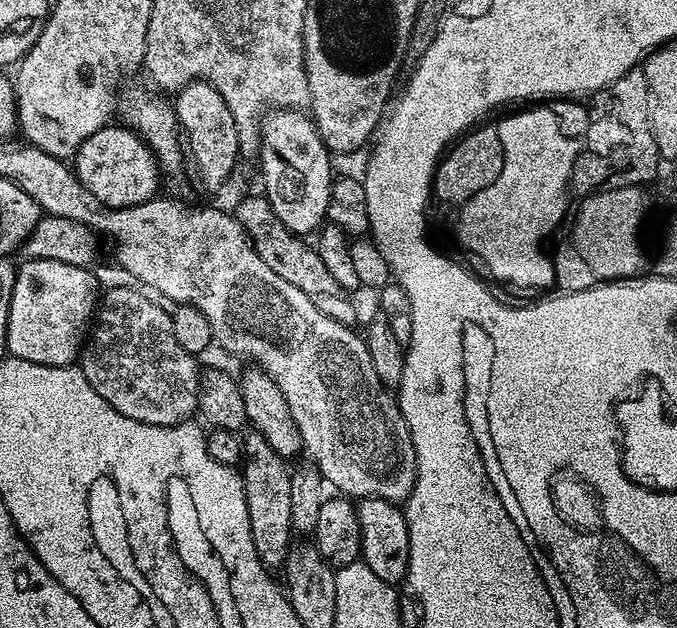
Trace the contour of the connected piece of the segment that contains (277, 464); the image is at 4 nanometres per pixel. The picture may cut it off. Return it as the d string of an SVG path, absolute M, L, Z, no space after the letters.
M249 429L243 435L241 444L244 459L240 468L246 494L247 513L250 517L251 537L259 560L270 570L281 569L288 556L294 531L292 527L291 469L285 457L278 454L265 436L256 429Z

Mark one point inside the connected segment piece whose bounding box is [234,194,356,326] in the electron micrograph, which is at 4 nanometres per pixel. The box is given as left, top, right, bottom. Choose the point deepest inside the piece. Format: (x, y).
(290, 256)

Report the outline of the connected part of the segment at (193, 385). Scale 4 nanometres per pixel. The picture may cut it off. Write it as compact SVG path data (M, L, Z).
M136 286L107 289L99 301L78 366L84 371L86 382L118 414L143 424L182 424L195 417L200 407L202 368L196 365L197 357L182 350L178 343L171 311L151 298Z

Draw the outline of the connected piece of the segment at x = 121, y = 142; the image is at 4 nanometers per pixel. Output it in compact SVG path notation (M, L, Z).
M109 126L90 134L74 157L74 171L82 186L106 208L129 208L157 195L162 169L144 139L127 126Z

